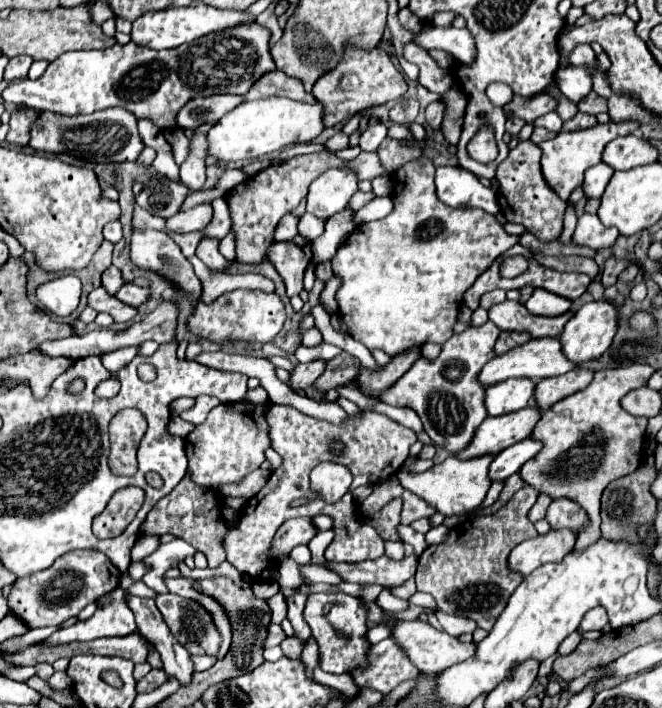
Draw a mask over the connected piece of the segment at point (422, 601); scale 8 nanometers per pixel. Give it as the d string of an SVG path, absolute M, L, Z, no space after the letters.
M417 591L410 598L409 602L411 604L420 606L427 610L433 610L433 611L437 610L437 605L436 605L434 598L430 594L427 594L427 593Z

